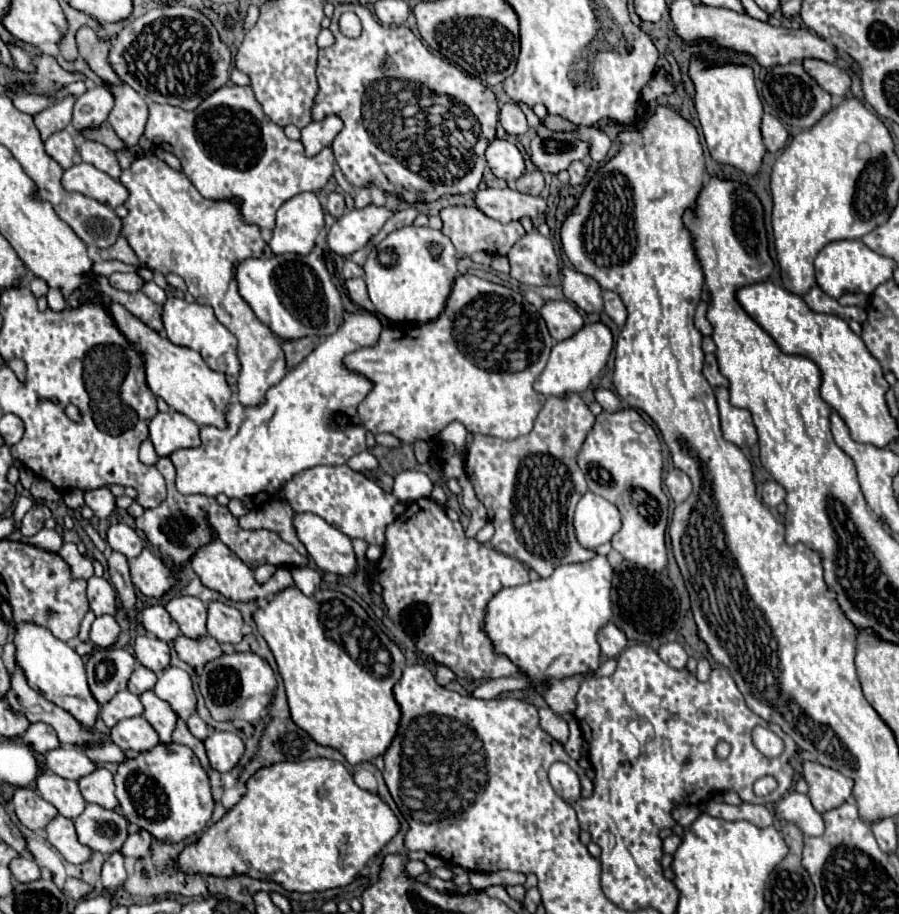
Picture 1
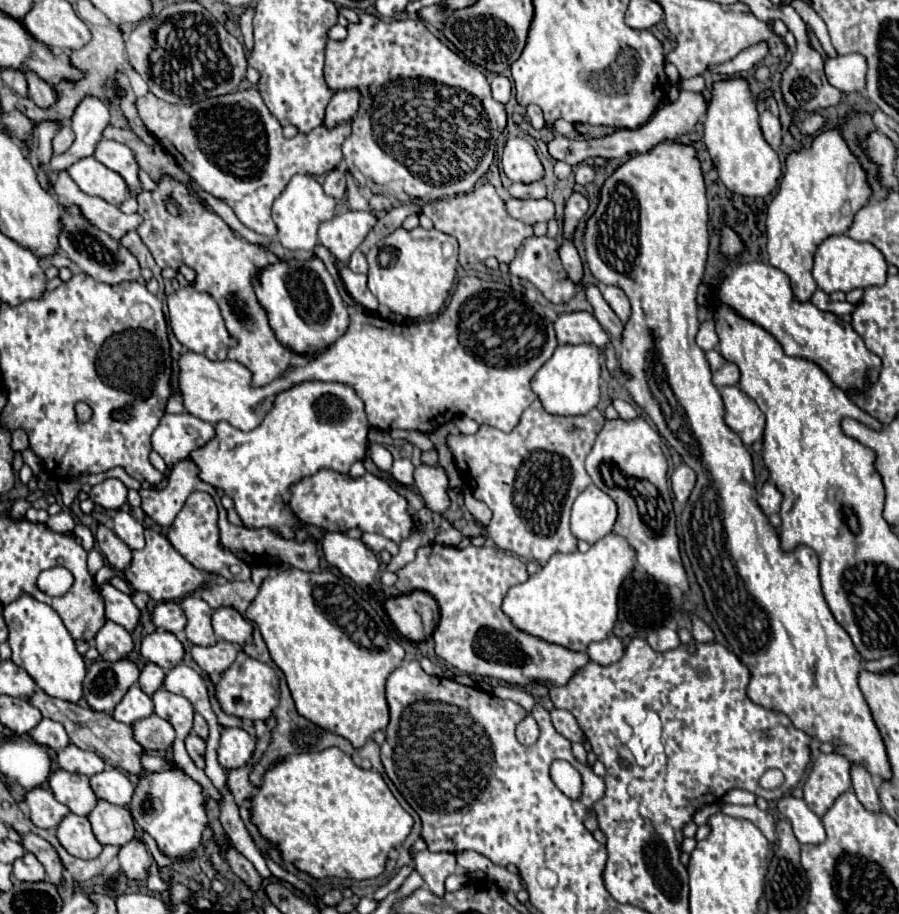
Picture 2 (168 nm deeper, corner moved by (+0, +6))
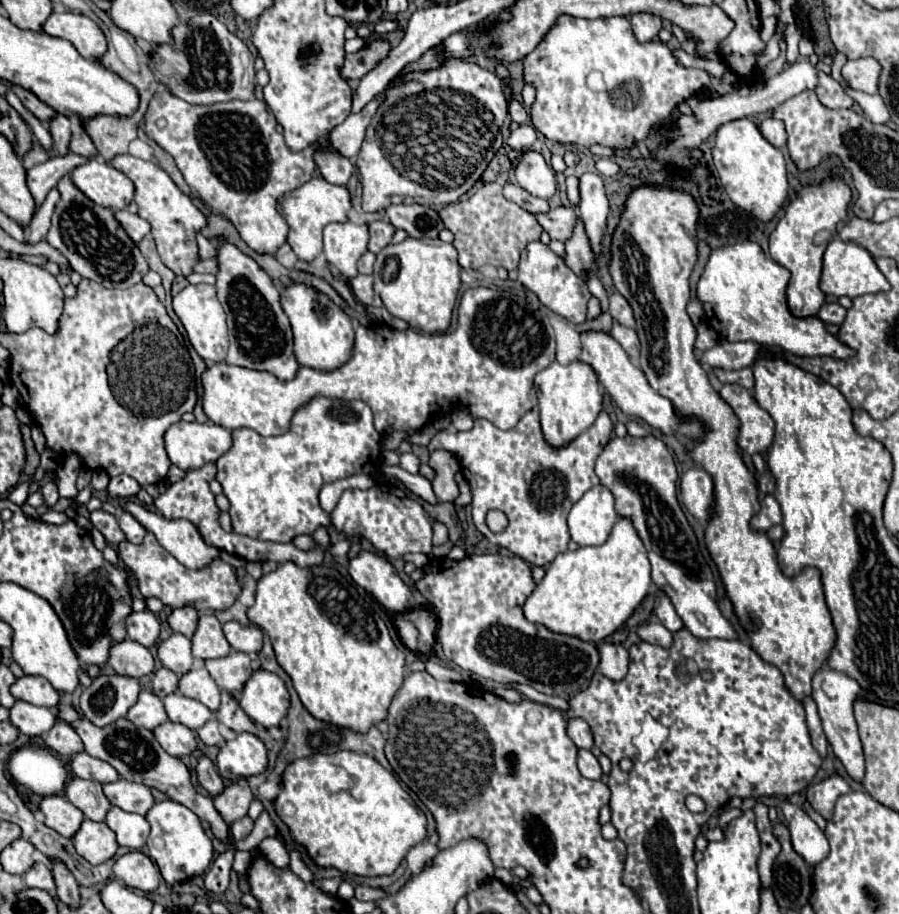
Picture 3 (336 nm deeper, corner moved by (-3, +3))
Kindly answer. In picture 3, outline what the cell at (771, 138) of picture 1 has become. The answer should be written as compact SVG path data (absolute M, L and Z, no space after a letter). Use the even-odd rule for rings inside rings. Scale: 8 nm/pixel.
M765 117L759 125L763 137L775 145L775 147L783 147L785 141L787 141L787 133L785 133L785 125L779 121L779 119L773 119L773 117Z

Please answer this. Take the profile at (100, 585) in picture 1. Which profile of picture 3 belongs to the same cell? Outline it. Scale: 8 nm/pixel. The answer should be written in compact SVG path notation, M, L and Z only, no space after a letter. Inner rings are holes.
M151 611L131 613L127 617L127 633L129 633L129 639L141 643L143 647L155 645L157 639L159 639L159 631L161 631L161 625L159 625L157 617Z

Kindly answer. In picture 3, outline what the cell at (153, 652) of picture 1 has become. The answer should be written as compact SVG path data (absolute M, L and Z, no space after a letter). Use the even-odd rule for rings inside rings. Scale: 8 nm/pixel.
M173 633L167 641L159 645L159 659L167 669L177 673L179 677L185 675L193 667L191 641L181 633Z

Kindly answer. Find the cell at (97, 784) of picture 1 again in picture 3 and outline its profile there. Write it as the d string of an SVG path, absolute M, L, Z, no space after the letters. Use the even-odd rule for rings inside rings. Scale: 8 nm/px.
M125 779L103 785L103 791L105 791L107 799L115 807L121 807L123 811L145 815L155 805L155 799L153 799L149 787L137 785L137 783L125 781Z

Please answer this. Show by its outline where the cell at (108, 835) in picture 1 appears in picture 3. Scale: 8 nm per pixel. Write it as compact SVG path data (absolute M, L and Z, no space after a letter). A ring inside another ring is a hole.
M111 807L105 821L117 835L117 843L129 849L141 849L149 835L149 823L143 815L127 813L119 807Z

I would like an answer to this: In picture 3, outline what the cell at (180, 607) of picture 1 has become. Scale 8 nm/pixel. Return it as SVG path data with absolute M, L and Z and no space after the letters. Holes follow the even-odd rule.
M201 615L197 631L193 635L193 655L201 661L227 657L231 653L231 645L227 643L221 623L215 615Z

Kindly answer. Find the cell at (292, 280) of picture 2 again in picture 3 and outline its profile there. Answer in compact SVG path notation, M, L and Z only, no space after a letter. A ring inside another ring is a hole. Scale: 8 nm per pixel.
M295 283L281 293L281 305L293 327L293 337L295 337L293 351L299 365L319 371L333 371L343 363L347 363L347 359L351 359L353 337L355 337L351 319L325 293L321 291L315 293L313 287Z

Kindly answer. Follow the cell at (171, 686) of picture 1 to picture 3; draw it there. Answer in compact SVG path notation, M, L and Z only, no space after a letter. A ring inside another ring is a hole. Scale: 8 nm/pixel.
M195 667L179 679L179 691L185 697L197 699L213 713L219 709L219 687L205 667Z

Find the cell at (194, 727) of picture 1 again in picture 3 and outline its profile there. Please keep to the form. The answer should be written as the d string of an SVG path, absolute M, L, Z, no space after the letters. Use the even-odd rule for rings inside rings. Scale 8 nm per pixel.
M213 717L213 719L209 719L207 723L205 723L205 727L201 727L199 731L197 731L197 735L199 735L199 739L205 743L205 745L217 745L217 747L221 747L223 743L225 743L225 739L221 737L221 733L219 733L219 721Z

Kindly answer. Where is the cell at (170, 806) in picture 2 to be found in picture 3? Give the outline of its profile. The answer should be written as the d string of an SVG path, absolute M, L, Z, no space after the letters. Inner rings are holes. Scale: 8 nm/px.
M163 801L163 803L155 803L145 817L151 825L151 833L147 837L147 849L149 849L147 855L159 867L161 877L169 885L205 873L205 869L211 865L213 859L213 847L211 847L211 839L205 835L201 827L199 817L193 811L189 811L181 803Z

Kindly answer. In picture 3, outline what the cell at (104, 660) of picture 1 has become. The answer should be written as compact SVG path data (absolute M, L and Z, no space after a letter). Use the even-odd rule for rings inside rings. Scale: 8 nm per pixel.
M99 675L93 685L83 689L79 707L87 721L97 727L107 727L127 715L137 703L141 687L137 679L123 675Z

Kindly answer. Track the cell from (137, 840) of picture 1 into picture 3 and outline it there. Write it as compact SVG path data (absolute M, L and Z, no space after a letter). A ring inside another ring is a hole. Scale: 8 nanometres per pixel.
M131 851L115 861L113 875L131 889L141 889L145 893L157 891L159 885L159 869L155 863L139 851Z

